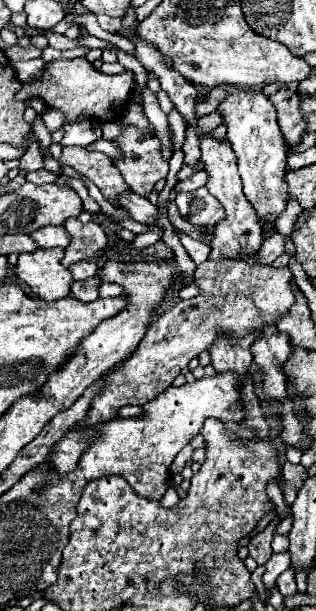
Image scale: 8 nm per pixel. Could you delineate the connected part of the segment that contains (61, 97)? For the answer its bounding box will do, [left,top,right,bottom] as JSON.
[18,58,134,122]

